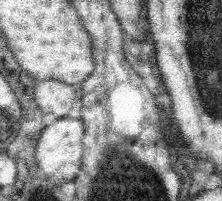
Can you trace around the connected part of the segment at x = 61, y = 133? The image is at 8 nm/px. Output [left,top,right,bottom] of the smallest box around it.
[35,116,83,185]

